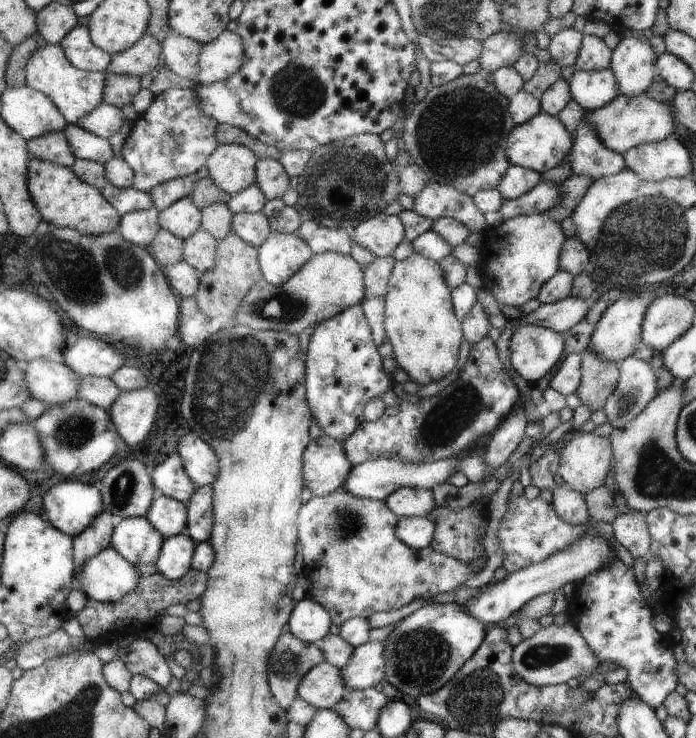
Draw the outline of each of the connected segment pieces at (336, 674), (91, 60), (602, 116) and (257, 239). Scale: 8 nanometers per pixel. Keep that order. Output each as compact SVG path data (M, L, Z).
M324 661L305 674L298 685L297 696L318 710L332 709L347 691L342 670Z
M76 25L62 41L59 42L68 60L78 69L90 72L106 72L111 64L112 55L91 41L87 26Z
M642 93L635 97L619 95L614 101L604 105L602 109L589 112L585 118L591 124L600 142L612 152L623 155L632 148L644 143L663 141L674 136L674 108L653 100Z
M236 213L231 220L232 232L258 248L271 236L270 220L260 213Z

